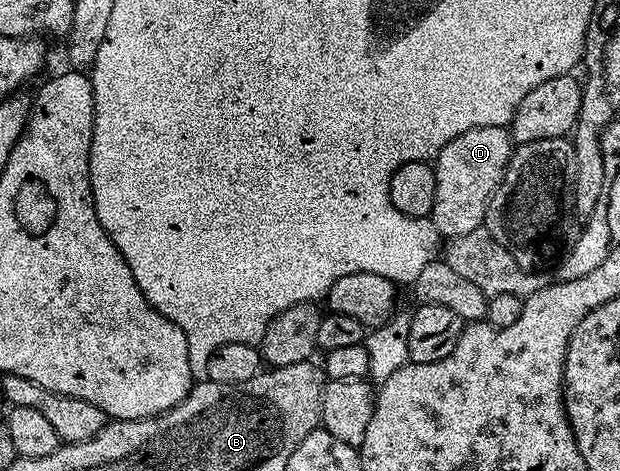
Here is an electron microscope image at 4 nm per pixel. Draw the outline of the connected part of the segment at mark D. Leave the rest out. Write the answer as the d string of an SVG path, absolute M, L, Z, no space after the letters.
M481 126L457 134L434 157L433 167L437 178L437 198L429 219L435 223L440 237L450 238L469 234L485 224L487 203L503 180L507 163L511 160L513 141L507 128Z

